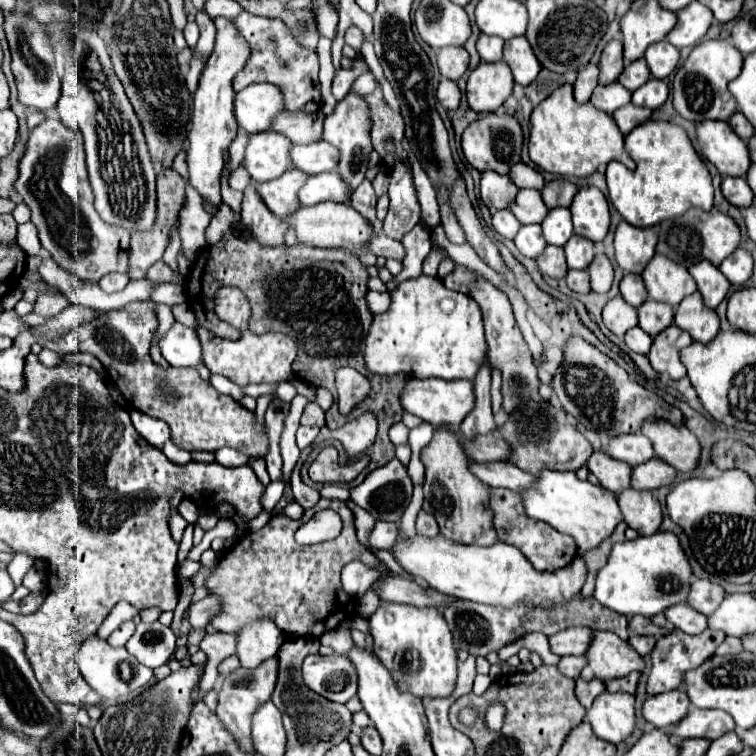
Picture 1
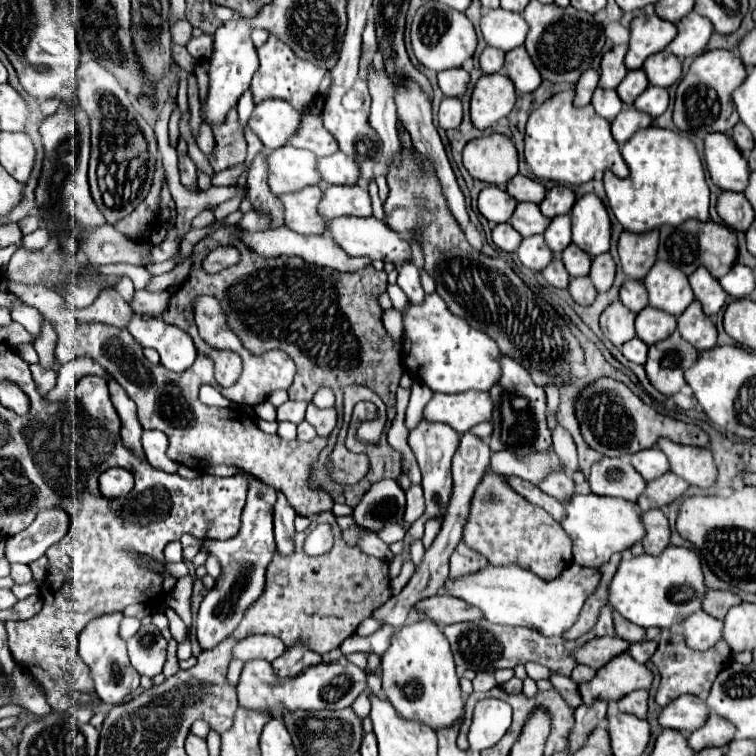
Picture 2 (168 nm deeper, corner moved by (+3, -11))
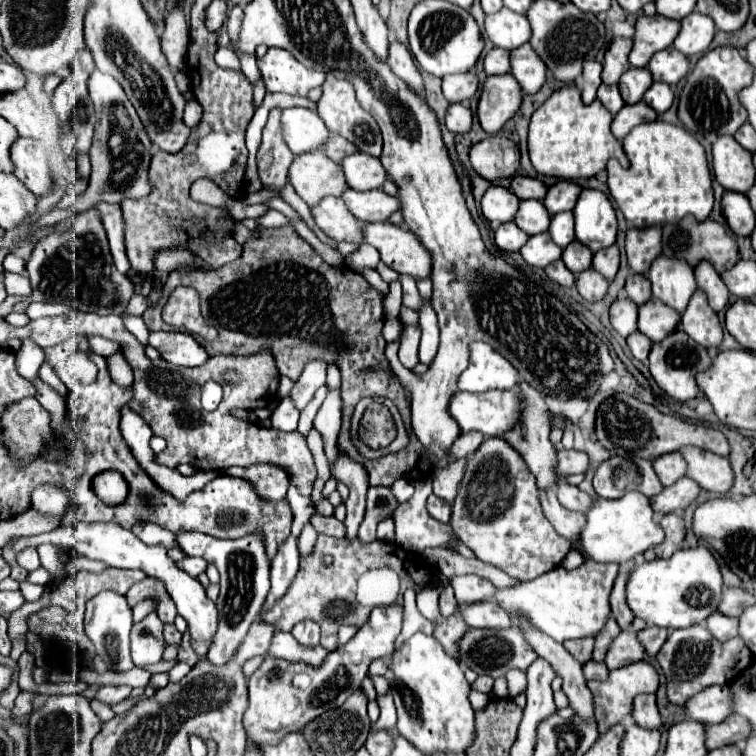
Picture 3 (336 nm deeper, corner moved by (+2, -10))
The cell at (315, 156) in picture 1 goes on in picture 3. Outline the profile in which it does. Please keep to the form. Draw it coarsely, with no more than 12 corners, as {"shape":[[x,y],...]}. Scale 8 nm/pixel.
{"shape":[[356,152],[342,160],[354,190],[382,188],[388,174],[378,158]]}

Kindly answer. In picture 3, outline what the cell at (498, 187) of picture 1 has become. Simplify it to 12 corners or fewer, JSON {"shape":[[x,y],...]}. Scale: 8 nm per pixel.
{"shape":[[490,186],[482,214],[492,224],[510,222],[520,200],[512,190]]}

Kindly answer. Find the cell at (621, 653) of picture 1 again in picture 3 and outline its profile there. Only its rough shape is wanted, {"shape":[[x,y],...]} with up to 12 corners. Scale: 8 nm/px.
{"shape":[[648,662],[590,680],[598,732],[632,714],[638,694],[656,692],[658,672]]}

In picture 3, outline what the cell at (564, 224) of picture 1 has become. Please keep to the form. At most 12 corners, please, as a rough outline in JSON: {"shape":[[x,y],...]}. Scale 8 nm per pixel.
{"shape":[[572,212],[552,216],[548,232],[560,248],[574,240]]}

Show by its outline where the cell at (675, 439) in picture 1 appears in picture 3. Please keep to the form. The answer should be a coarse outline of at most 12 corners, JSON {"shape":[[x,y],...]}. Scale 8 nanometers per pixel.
{"shape":[[686,446],[688,476],[706,492],[728,494],[734,472],[728,458]]}

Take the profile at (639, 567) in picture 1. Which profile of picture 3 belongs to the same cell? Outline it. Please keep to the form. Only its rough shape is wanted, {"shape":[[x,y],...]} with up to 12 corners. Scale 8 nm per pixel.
{"shape":[[704,546],[636,566],[628,606],[648,626],[690,628],[718,610]]}

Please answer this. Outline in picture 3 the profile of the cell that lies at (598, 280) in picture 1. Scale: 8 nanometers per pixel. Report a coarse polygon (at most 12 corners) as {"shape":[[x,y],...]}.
{"shape":[[608,246],[594,254],[592,268],[606,280],[618,272],[620,250]]}

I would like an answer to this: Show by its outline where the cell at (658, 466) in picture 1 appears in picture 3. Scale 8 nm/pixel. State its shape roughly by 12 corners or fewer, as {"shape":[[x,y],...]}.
{"shape":[[682,478],[650,502],[658,516],[684,512],[702,488]]}

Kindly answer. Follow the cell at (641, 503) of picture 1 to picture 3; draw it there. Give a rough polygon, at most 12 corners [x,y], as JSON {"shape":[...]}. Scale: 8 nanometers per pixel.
{"shape":[[678,514],[660,518],[666,540],[654,548],[658,558],[670,558],[682,548],[686,528]]}

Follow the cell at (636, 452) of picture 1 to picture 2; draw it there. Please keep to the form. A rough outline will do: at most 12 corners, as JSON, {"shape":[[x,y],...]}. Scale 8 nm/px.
{"shape":[[659,447],[635,453],[631,463],[645,481],[669,471]]}

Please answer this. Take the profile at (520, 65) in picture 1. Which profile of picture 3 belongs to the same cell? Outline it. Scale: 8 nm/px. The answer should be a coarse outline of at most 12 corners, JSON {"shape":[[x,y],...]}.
{"shape":[[530,44],[510,52],[512,76],[526,94],[546,82],[546,64]]}

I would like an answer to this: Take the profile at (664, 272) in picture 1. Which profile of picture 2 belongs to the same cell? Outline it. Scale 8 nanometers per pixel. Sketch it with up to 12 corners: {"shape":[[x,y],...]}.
{"shape":[[657,261],[649,305],[675,317],[695,299],[687,275]]}

